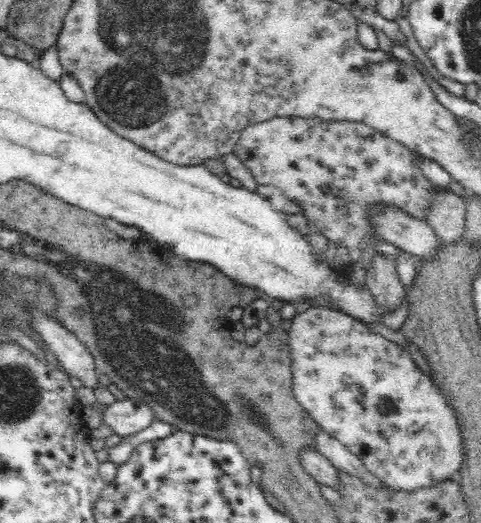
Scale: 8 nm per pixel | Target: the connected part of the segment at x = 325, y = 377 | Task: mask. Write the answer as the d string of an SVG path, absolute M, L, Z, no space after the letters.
M311 307L295 314L288 330L292 358L294 396L314 420L349 451L357 455L365 468L383 480L391 490L414 491L450 480L464 463L464 445L455 412L429 373L415 364L413 357L399 344L371 333L361 321L327 307Z

